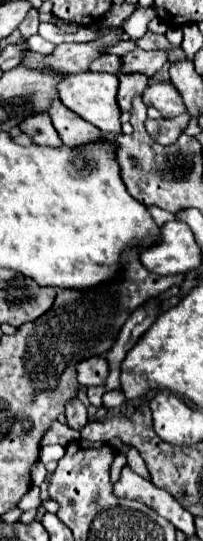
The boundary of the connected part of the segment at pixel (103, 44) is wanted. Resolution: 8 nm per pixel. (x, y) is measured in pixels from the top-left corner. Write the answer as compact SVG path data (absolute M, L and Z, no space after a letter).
M96 24L98 36L90 42L82 42L82 44L60 44L56 46L56 50L50 56L40 56L36 52L26 52L24 54L24 64L28 64L30 68L52 68L56 72L64 72L64 74L78 74L78 72L88 72L90 64L104 56L106 50L114 44L118 44L124 34L122 26L120 28L112 28L112 26L102 26Z

